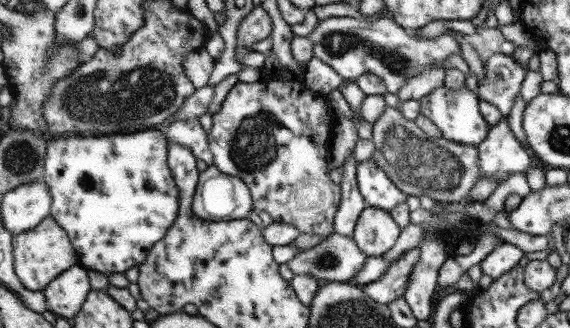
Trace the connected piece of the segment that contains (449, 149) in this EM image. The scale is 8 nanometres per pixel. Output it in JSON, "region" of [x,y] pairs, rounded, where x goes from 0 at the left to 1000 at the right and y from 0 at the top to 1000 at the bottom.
{"region":[[[677,323],[653,390],[660,445],[654,479],[688,555],[716,595],[747,595],[758,610],[805,616],[839,561],[842,515],[837,442],[809,439],[747,412],[726,366],[716,366],[691,326]]]}

